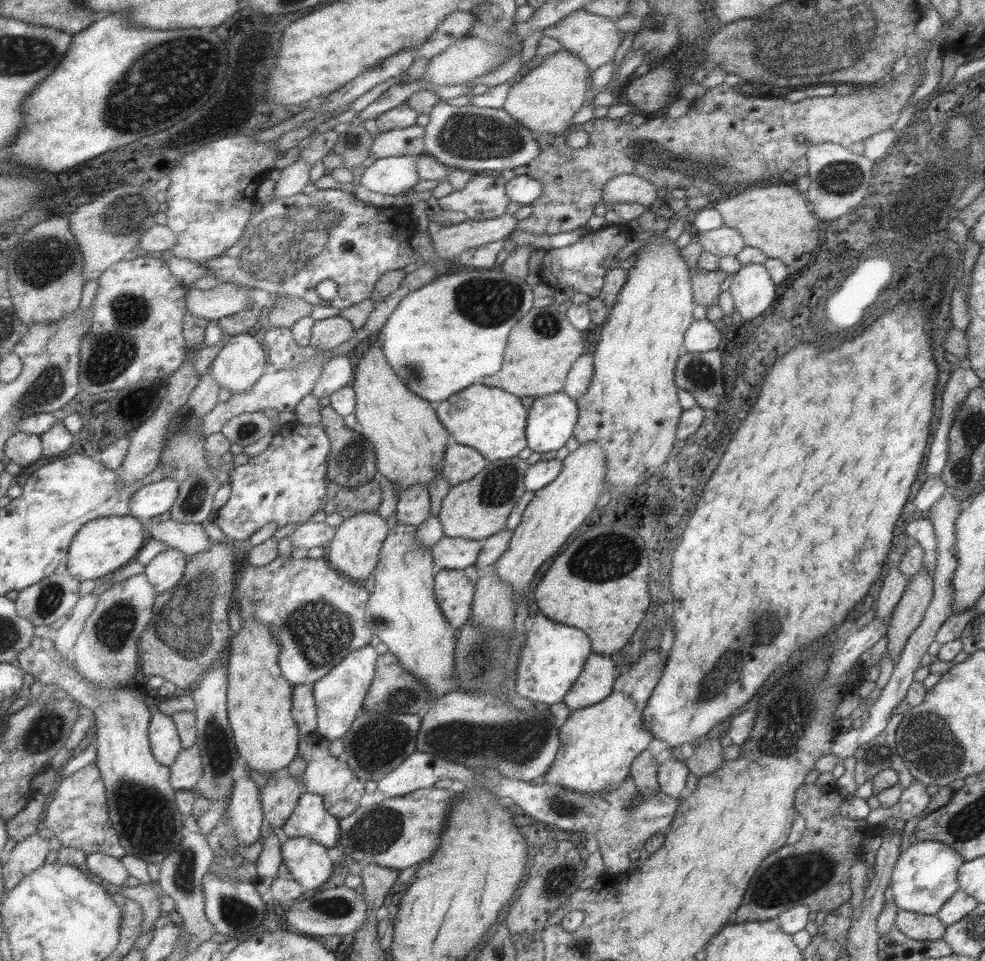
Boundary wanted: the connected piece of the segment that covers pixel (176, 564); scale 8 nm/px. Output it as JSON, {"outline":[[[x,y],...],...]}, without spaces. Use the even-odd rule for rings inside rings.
{"outline":[[[167,547],[158,552],[146,565],[144,565],[144,575],[153,585],[155,592],[168,591],[184,573],[186,565],[186,555],[177,549]]]}

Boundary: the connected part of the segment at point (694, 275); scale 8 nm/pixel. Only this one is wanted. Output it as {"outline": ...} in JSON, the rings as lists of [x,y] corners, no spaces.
{"outline":[[[694,267],[688,271],[694,305],[709,307],[717,304],[717,296],[721,292],[719,284],[730,275],[718,269],[707,272],[707,270]]]}

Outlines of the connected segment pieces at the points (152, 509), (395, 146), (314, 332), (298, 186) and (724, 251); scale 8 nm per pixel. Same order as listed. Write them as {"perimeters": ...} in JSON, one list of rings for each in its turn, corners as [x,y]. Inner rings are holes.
{"perimeters":[[[[163,478],[138,488],[129,499],[128,514],[146,520],[169,511],[177,498],[178,485],[171,478]]],[[[415,124],[383,133],[375,132],[369,161],[388,156],[414,157],[421,154],[424,154],[424,128]]],[[[339,316],[317,320],[311,327],[309,346],[318,351],[327,351],[343,344],[353,334],[352,325]]],[[[298,158],[280,170],[280,177],[275,181],[275,192],[271,199],[291,196],[307,190],[310,165]]],[[[723,224],[710,231],[696,232],[693,240],[701,246],[702,252],[709,252],[718,258],[735,257],[745,246],[737,230]]]]}

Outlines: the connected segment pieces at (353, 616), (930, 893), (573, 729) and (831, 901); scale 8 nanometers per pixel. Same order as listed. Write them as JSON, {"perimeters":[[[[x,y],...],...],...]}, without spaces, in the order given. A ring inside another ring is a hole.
{"perimeters":[[[[277,555],[271,562],[254,567],[241,566],[236,574],[236,585],[232,594],[232,606],[238,605],[239,622],[253,619],[264,624],[281,645],[278,665],[285,680],[293,686],[303,683],[314,683],[325,676],[332,666],[343,660],[350,652],[369,643],[371,630],[366,625],[364,610],[369,592],[363,583],[353,580],[346,574],[335,570],[322,556],[309,558],[303,555],[291,557]]],[[[916,840],[898,856],[890,876],[889,886],[895,906],[909,912],[935,915],[941,905],[958,889],[957,871],[963,862],[963,858],[945,843]]],[[[647,650],[631,668],[617,673],[609,696],[597,704],[570,711],[559,728],[555,759],[539,781],[577,793],[601,793],[619,787],[630,772],[631,762],[653,739],[643,729],[642,710],[661,668],[659,652]]],[[[815,784],[801,785],[797,789],[794,808],[797,814],[804,818],[805,830],[797,842],[792,845],[785,844],[771,856],[764,858],[761,866],[755,870],[755,874],[747,886],[747,892],[743,894],[741,906],[734,912],[735,923],[775,919],[780,912],[795,905],[805,905],[810,908],[811,912],[820,910],[829,912],[849,900],[849,868],[856,863],[865,862],[863,846],[871,836],[879,835],[881,824],[869,826],[864,819],[843,818],[838,813],[839,804],[843,802],[843,799],[833,784],[823,787],[817,787]]]]}

